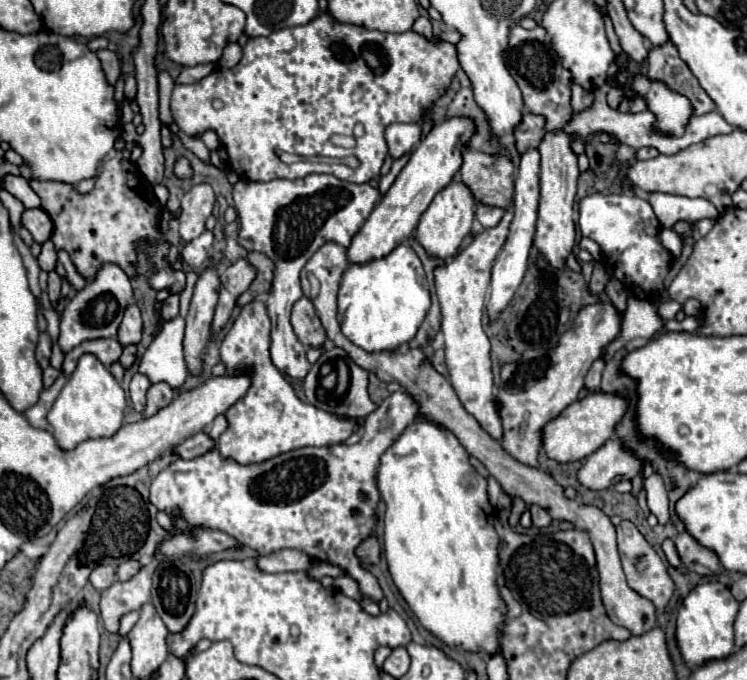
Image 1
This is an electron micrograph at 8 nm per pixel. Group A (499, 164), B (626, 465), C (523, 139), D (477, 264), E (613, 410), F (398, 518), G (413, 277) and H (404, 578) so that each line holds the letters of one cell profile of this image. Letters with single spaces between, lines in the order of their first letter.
A
B
C
D
E
F H
G

